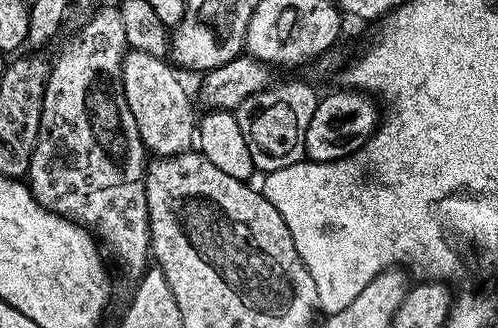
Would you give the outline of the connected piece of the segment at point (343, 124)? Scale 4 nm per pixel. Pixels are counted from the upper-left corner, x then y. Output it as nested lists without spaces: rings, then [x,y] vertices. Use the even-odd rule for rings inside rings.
[[[341,90],[323,95],[316,106],[316,112],[304,134],[305,159],[323,164],[333,160],[343,160],[366,145],[370,135],[380,123],[380,108],[367,93],[357,90]]]

